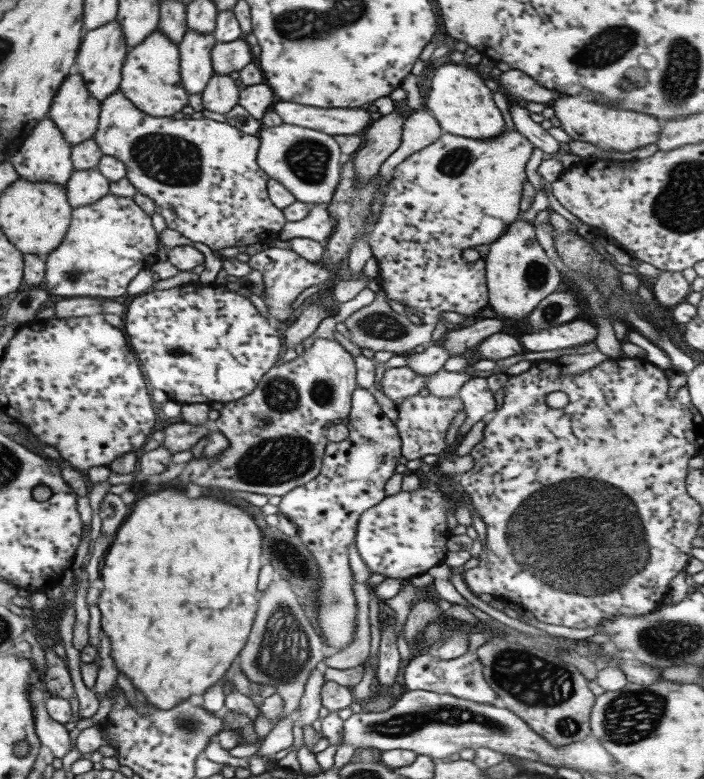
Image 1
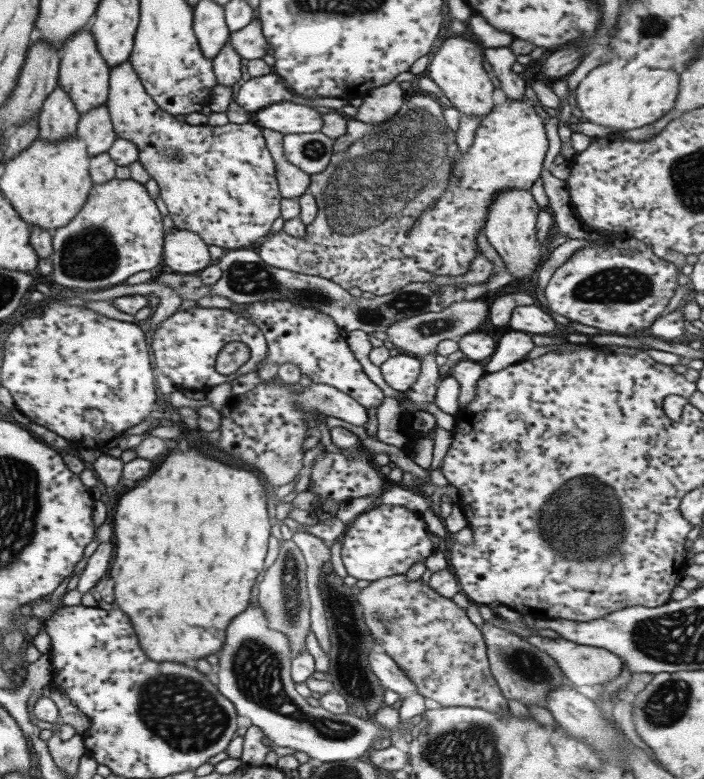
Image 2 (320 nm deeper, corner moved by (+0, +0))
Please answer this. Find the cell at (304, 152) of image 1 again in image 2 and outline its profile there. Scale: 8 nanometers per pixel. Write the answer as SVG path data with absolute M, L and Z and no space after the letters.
M320 131L282 136L284 158L300 168L305 174L321 172L329 162L332 153L332 141Z

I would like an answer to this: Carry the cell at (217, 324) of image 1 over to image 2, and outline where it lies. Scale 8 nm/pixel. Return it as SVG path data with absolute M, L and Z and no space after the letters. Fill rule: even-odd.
M190 307L185 311L177 309L151 337L151 352L155 360L155 372L171 380L176 388L189 388L206 392L212 386L231 382L238 376L257 370L267 356L267 343L259 328L250 320L223 308ZM229 342L241 342L249 349L249 359L235 373L227 376L215 372L215 357L221 347Z

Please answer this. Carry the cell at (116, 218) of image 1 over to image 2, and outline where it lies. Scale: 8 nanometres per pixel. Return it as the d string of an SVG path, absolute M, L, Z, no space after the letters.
M113 178L103 184L93 184L85 206L65 227L53 231L54 254L51 256L54 281L69 288L93 291L99 286L113 286L136 272L155 268L162 259L163 226L161 214L148 190L139 181Z

